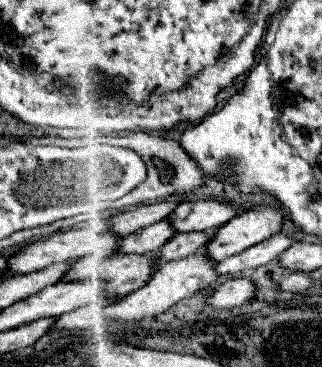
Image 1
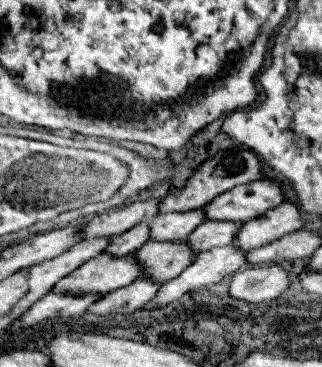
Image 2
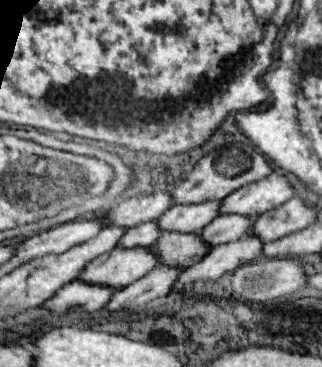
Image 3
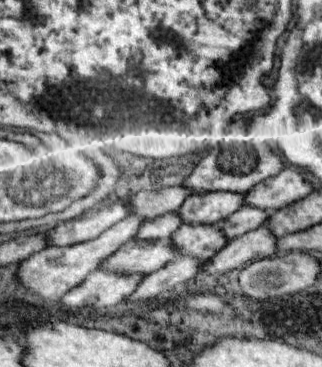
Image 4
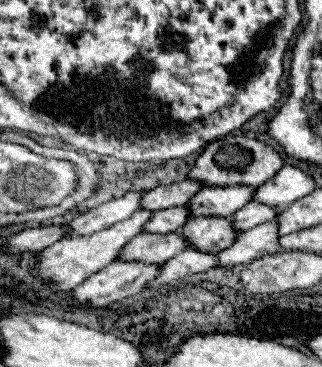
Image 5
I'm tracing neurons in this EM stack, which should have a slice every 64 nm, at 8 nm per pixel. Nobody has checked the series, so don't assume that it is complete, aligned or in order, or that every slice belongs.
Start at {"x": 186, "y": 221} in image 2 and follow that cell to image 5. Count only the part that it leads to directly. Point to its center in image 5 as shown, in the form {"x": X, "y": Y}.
{"x": 212, "y": 201}

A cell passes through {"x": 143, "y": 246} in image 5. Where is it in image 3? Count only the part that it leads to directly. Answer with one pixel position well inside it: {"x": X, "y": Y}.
{"x": 119, "y": 268}

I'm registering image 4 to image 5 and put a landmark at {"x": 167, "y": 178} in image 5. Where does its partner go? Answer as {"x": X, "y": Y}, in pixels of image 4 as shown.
{"x": 171, "y": 177}

